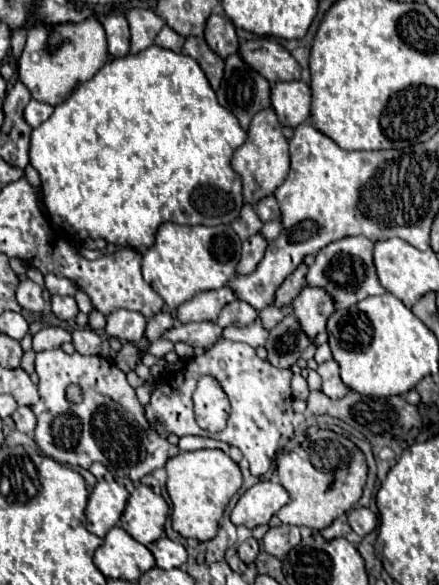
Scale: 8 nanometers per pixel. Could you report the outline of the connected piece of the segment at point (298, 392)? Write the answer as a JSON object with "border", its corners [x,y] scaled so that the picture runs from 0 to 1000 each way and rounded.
{"border":[[[670,641],[665,644],[665,675],[674,682],[702,682],[702,672],[706,672],[706,665],[697,658],[697,648],[688,641]]]}

